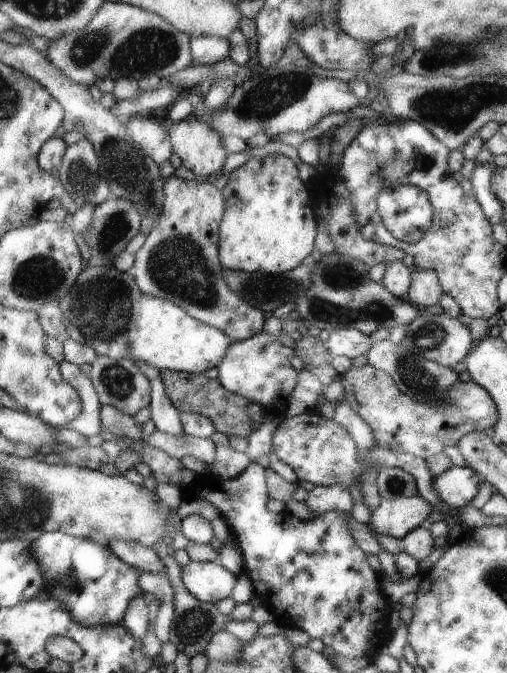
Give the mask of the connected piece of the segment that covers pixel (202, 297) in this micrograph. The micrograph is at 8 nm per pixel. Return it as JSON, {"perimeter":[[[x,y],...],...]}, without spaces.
{"perimeter":[[[174,175],[163,178],[164,200],[160,219],[135,254],[132,275],[144,294],[183,307],[200,322],[218,327],[233,342],[262,332],[264,314],[234,294],[221,277],[219,226],[226,212],[223,191],[212,183],[187,181]]]}

